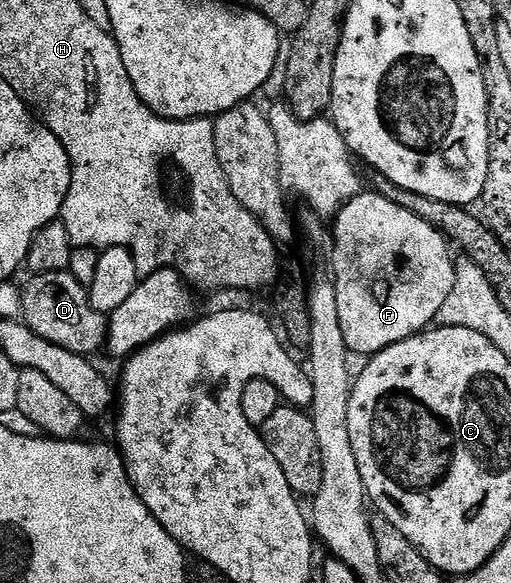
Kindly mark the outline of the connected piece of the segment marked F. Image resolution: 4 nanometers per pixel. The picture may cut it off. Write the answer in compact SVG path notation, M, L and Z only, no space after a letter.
M362 191L341 206L335 220L332 222L331 232L333 234L333 247L331 250L333 262L331 262L331 268L335 275L337 294L339 295L339 323L343 323L343 339L350 354L365 353L364 355L372 355L382 353L387 347L391 347L408 337L415 336L416 333L430 328L436 322L439 307L443 307L443 303L447 303L447 295L451 295L451 287L455 287L455 253L441 230L424 221L419 215L407 211L407 207L399 207L399 203L387 199L382 193Z

